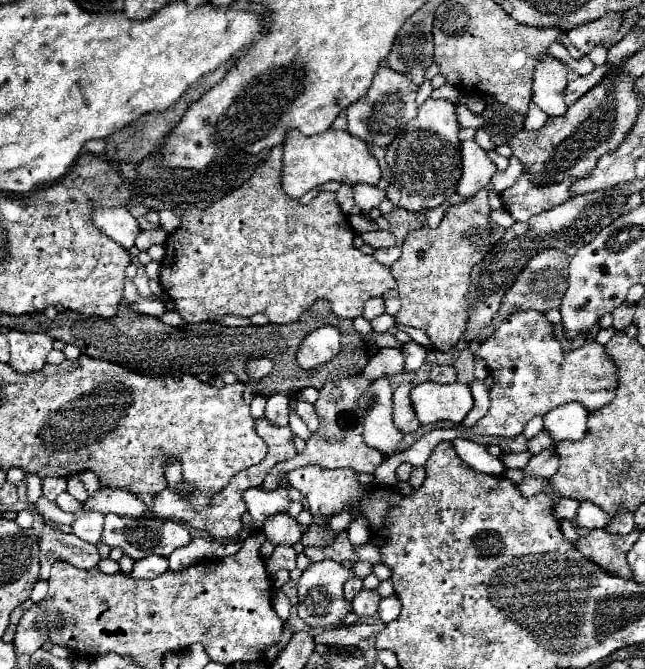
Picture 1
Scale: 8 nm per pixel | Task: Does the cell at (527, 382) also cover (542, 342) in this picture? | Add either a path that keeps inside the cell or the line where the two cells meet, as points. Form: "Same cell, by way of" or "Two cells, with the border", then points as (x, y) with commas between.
Same cell, by way of (526, 361)

